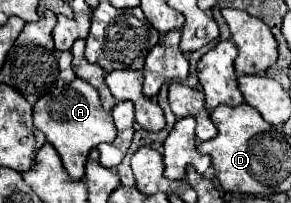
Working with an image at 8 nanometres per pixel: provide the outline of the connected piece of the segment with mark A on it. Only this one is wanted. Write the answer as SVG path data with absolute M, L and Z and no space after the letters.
M79 77L73 79L59 97L43 95L33 105L33 123L39 131L45 133L47 141L55 147L71 179L83 179L85 161L93 147L115 139L115 123L113 123L111 113L107 113L101 107L97 89Z

